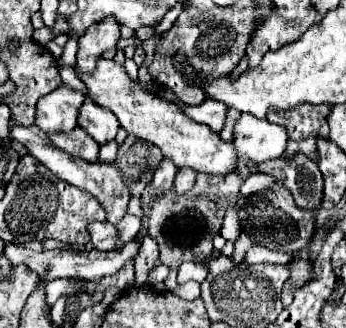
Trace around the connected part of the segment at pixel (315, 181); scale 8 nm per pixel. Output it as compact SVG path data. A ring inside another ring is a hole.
M272 159L268 163L258 165L258 173L266 171L276 177L284 187L292 193L296 203L304 209L318 209L322 203L322 173L316 163L310 159L292 159L292 163L284 163L284 159Z

